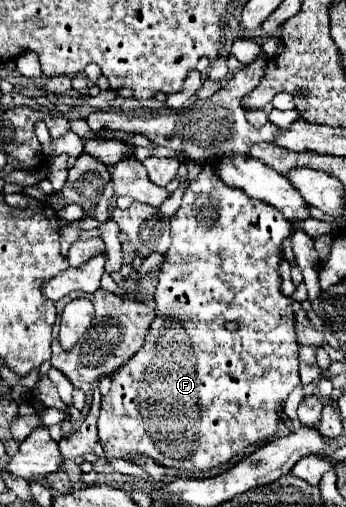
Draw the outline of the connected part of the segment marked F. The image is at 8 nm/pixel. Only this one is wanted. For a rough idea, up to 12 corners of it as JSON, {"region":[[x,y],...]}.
{"region":[[207,164],[171,218],[107,460],[211,470],[299,380],[293,224]]}

